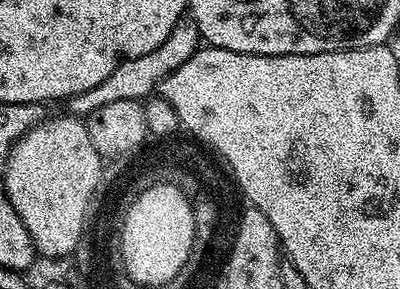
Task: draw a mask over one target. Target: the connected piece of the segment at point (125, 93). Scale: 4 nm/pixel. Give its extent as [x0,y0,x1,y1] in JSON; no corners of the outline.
[66,18,202,118]

